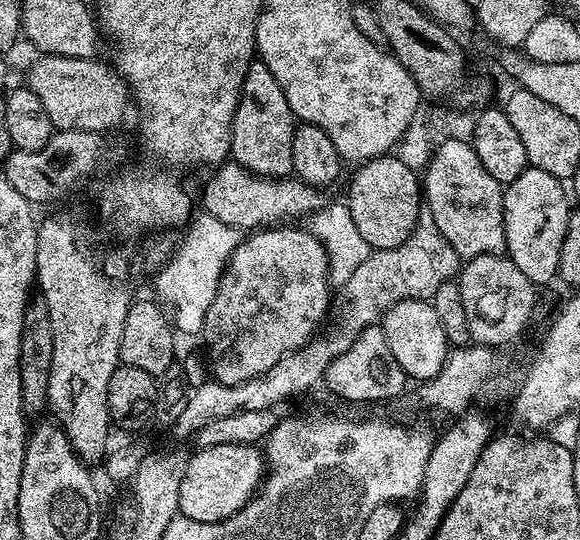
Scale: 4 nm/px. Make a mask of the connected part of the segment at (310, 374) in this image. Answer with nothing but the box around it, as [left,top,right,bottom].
[174,207,462,438]

